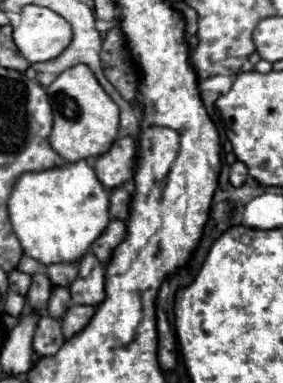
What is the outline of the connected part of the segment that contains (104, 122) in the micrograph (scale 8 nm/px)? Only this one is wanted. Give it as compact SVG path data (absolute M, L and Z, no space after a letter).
M84 64L68 68L62 72L48 88L48 98L54 110L54 128L50 134L50 146L66 160L78 162L80 158L96 158L112 146L118 138L120 128L120 110L112 102L112 98L104 92L104 88L94 78L92 70Z

